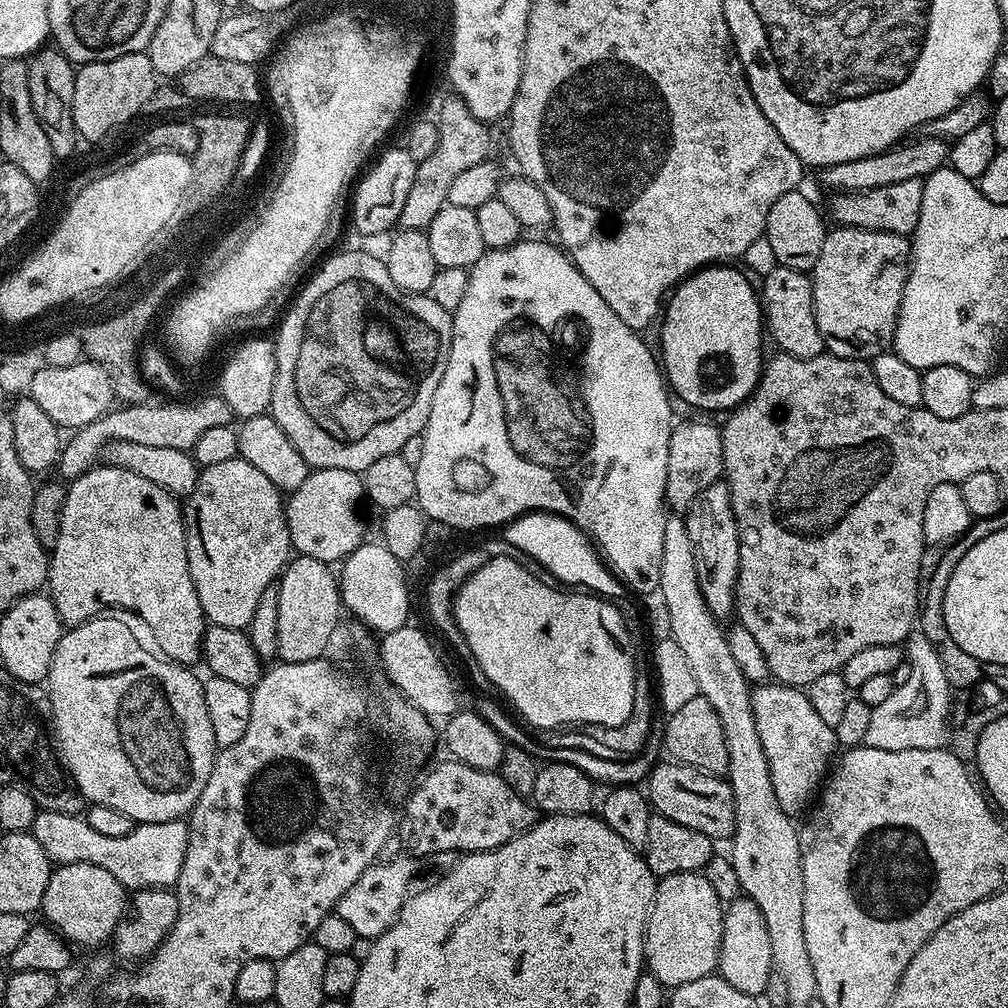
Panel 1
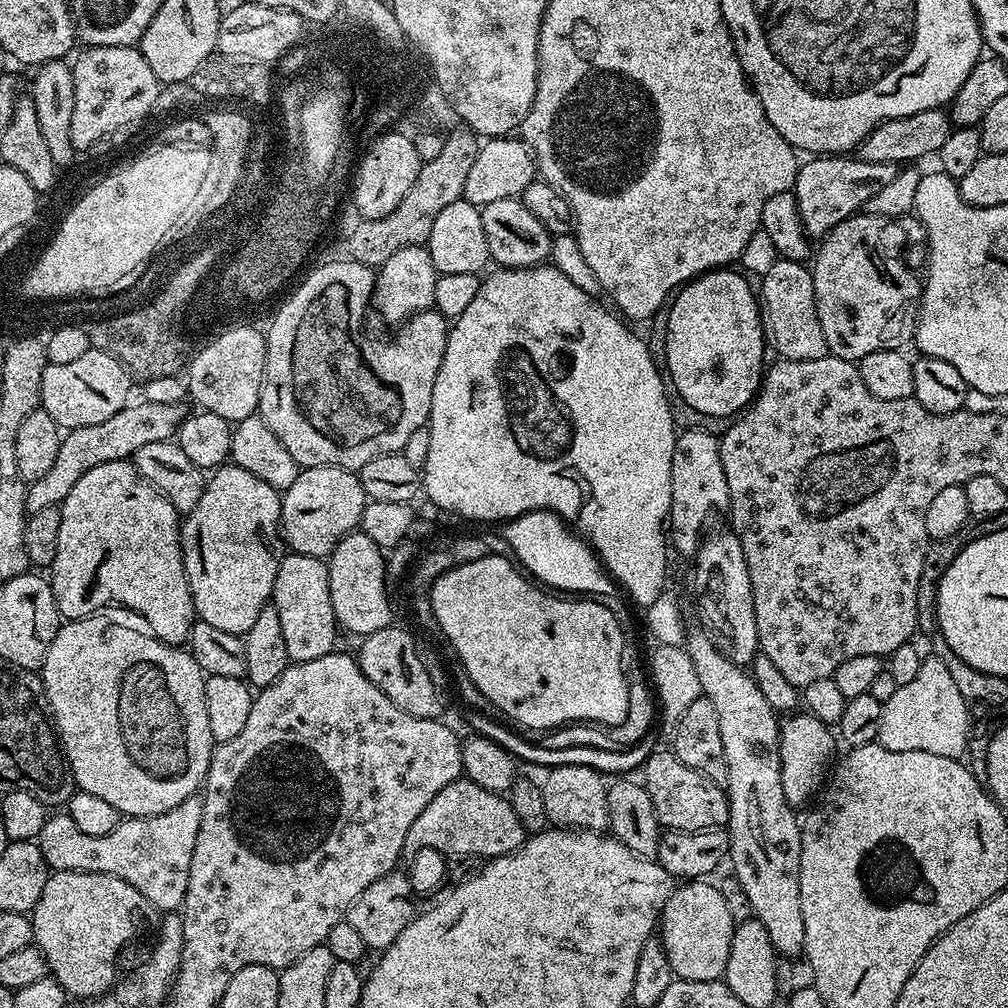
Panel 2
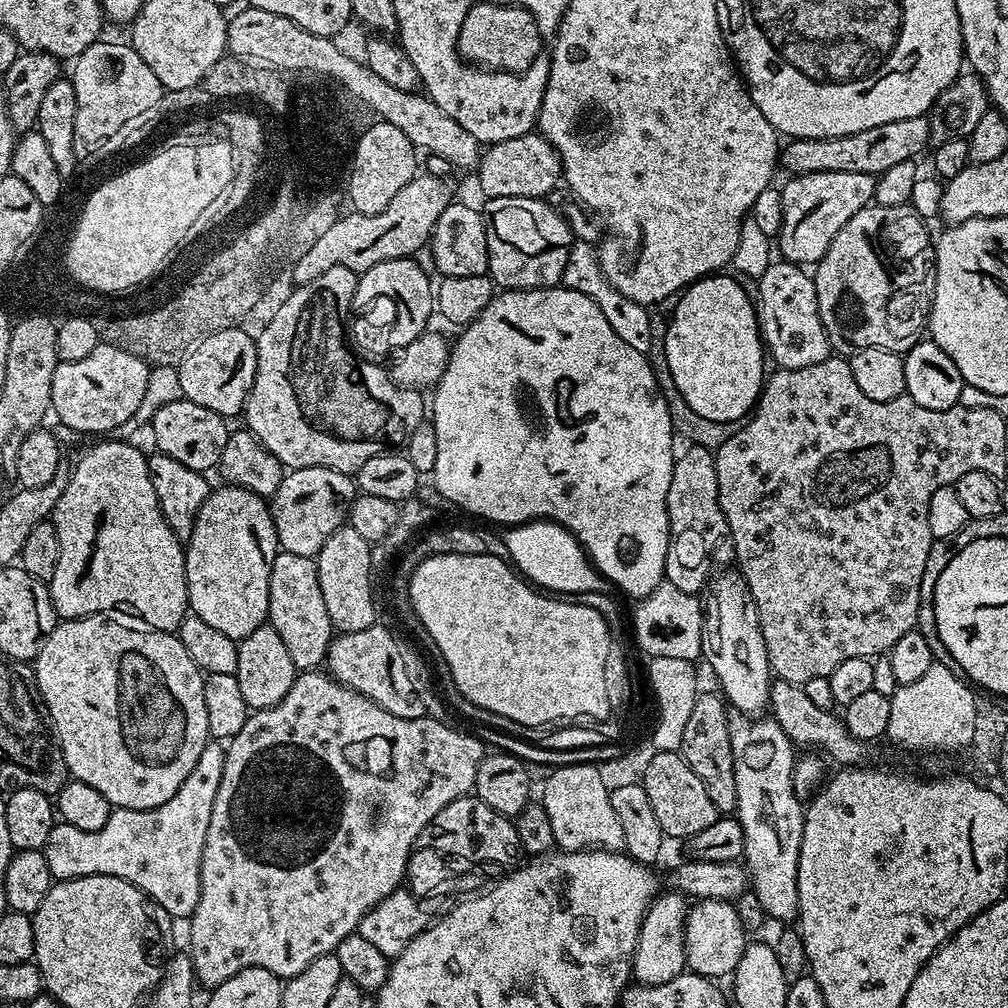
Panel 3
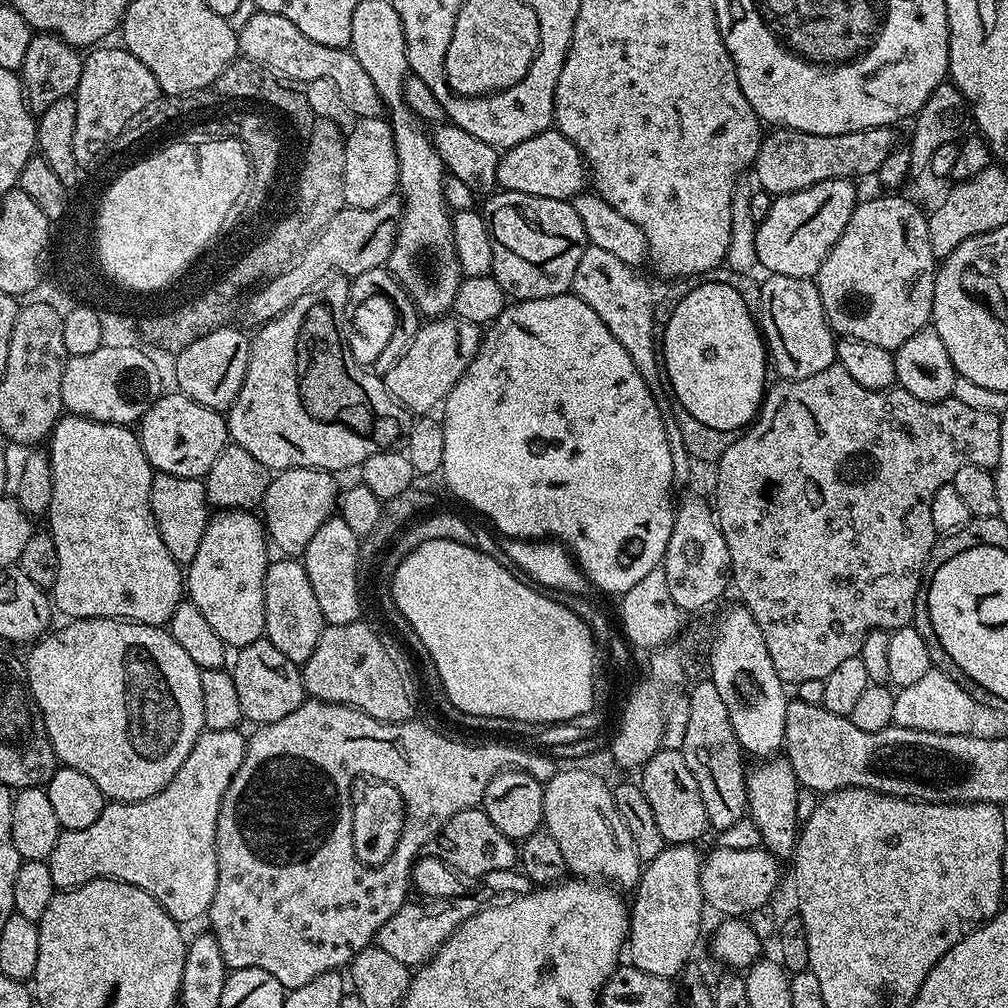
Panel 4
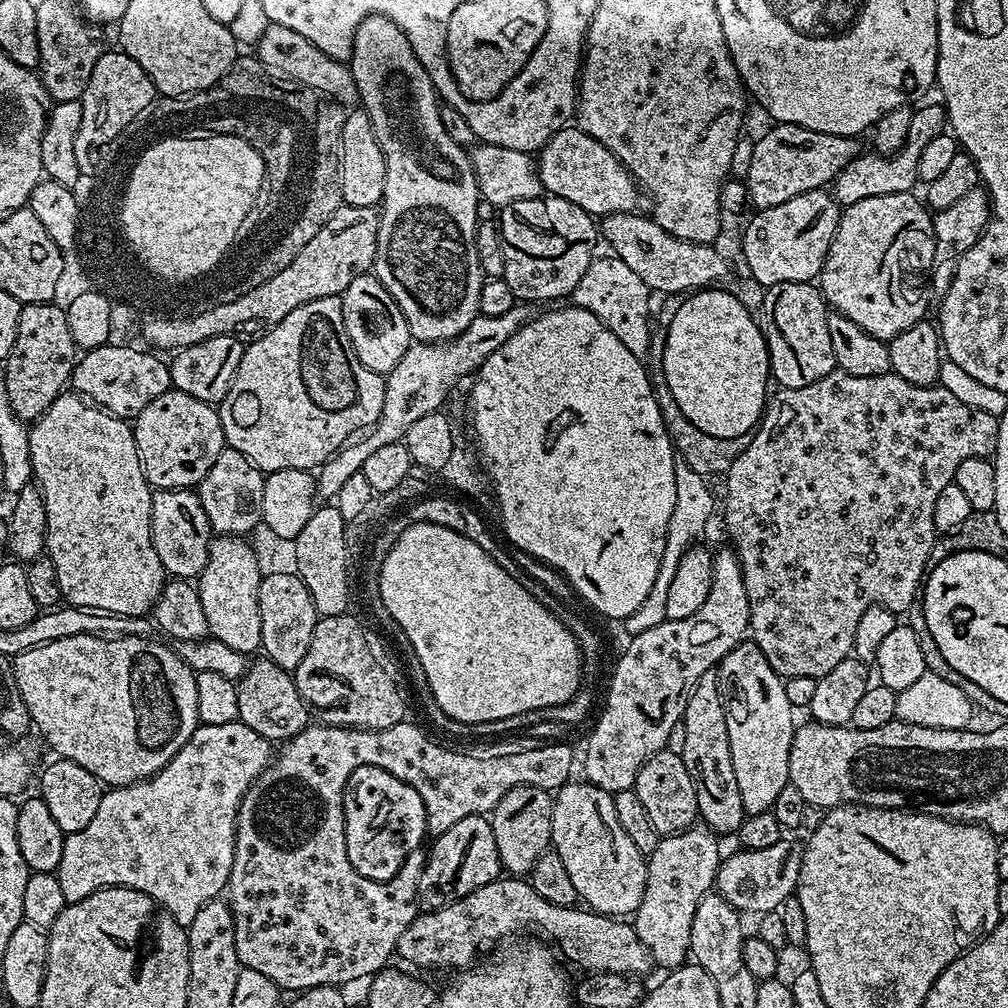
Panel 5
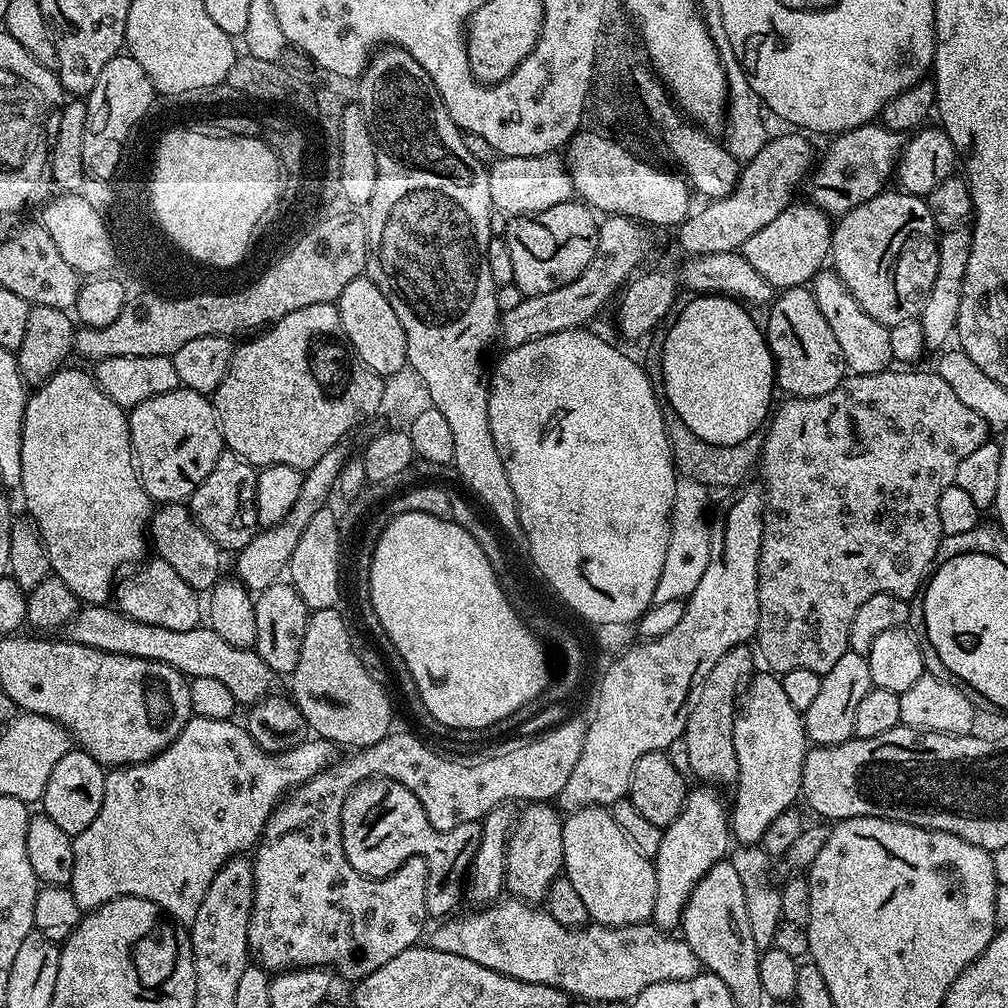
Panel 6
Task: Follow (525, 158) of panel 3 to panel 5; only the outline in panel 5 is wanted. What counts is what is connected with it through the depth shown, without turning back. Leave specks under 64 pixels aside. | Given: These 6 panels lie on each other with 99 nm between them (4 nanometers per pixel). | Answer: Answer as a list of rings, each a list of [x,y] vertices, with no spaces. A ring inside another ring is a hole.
[[[569,126],[548,139],[535,157],[536,172],[545,193],[566,198],[574,206],[582,206],[593,218],[603,218],[612,212],[637,211],[642,192],[636,179],[622,166],[598,138],[590,138],[581,128]]]

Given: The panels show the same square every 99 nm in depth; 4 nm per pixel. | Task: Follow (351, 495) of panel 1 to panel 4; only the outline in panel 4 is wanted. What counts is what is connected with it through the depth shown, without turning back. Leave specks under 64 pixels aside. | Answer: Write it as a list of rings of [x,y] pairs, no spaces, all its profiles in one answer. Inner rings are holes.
[[[287,468],[284,472],[276,472],[268,481],[268,489],[264,495],[262,505],[262,523],[266,529],[266,535],[274,545],[277,553],[288,558],[299,557],[306,550],[310,538],[314,538],[318,526],[326,522],[334,515],[338,508],[337,477],[322,468]]]

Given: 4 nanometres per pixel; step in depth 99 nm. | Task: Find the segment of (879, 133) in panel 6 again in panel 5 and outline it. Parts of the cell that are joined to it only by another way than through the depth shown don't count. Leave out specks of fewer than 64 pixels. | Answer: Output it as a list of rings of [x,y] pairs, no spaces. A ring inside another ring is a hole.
[[[943,103],[923,104],[919,105],[920,109],[917,107],[913,111],[910,134],[906,134],[906,142],[895,156],[861,154],[854,162],[850,162],[850,166],[846,166],[838,173],[834,181],[834,195],[841,206],[862,202],[862,198],[882,198],[882,194],[902,194],[915,189],[915,184],[920,180],[918,162],[922,158],[922,150],[926,150],[930,141],[942,135],[946,128]]]

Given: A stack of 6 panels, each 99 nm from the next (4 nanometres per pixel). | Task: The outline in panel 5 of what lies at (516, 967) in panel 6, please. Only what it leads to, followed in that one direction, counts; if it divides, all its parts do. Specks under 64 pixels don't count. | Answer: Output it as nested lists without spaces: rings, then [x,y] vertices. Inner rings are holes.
[[[501,878],[466,894],[461,900],[454,900],[443,904],[433,912],[420,912],[406,930],[402,930],[402,936],[396,943],[395,955],[405,960],[405,965],[416,968],[456,968],[464,970],[477,963],[479,952],[491,953],[499,940],[507,936],[516,936],[519,932],[529,932],[529,937],[540,942],[551,942],[558,949],[559,955],[569,965],[577,964],[584,968],[585,973],[613,972],[623,976],[639,977],[640,972],[653,971],[652,955],[646,950],[638,938],[635,927],[631,923],[615,916],[604,916],[600,912],[594,912],[584,906],[554,906],[538,894],[538,890],[532,888],[531,883],[524,878]]]

